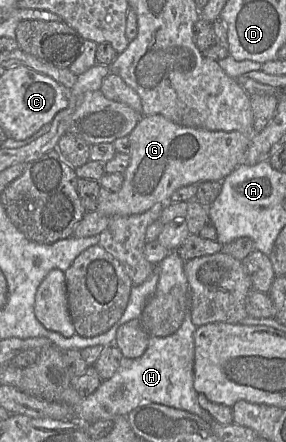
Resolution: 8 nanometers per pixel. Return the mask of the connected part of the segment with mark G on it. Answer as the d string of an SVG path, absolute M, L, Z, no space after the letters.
M143 115L129 134L130 164L118 192L100 187L97 210L110 218L141 214L155 204L166 204L179 188L205 181L222 182L240 164L252 133L209 131L178 125L162 115Z

